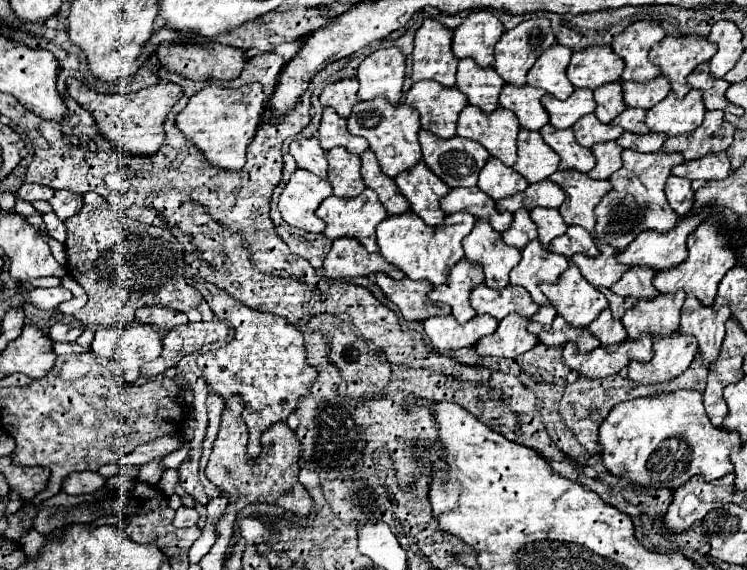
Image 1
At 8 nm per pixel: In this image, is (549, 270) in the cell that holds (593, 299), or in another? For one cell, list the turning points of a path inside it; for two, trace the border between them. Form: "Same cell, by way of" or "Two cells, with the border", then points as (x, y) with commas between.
Two cells, with the border (550, 304), (549, 300), (545, 297), (545, 294), (541, 291), (540, 284), (557, 283), (557, 281), (561, 278), (561, 275), (567, 270), (570, 260)

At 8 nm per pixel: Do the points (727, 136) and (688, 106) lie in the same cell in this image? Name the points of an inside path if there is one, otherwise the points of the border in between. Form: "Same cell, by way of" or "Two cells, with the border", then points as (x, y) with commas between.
Two cells, with the border (668, 138), (693, 133), (703, 123), (706, 111)

